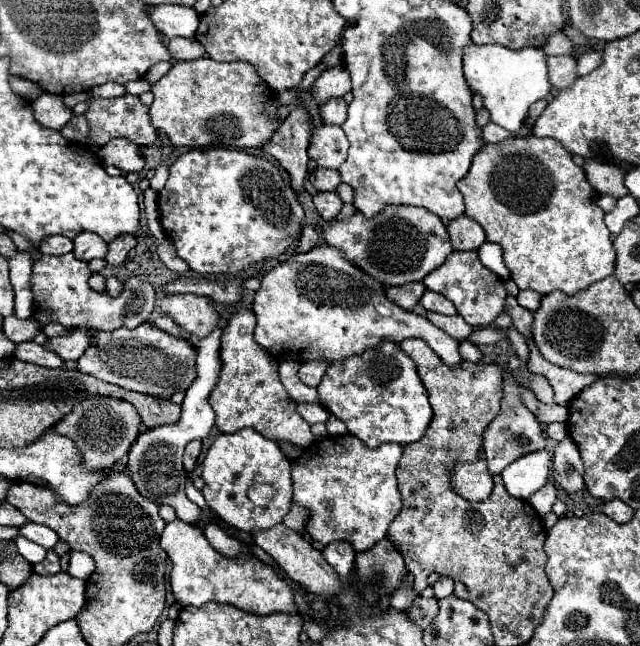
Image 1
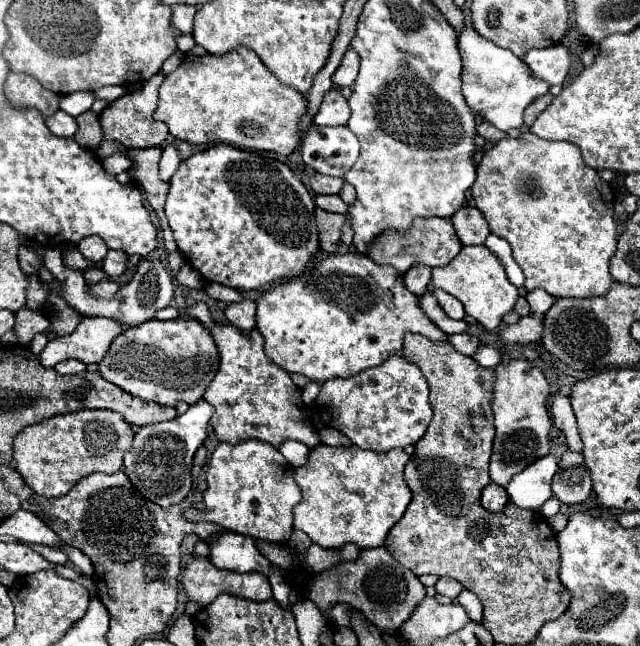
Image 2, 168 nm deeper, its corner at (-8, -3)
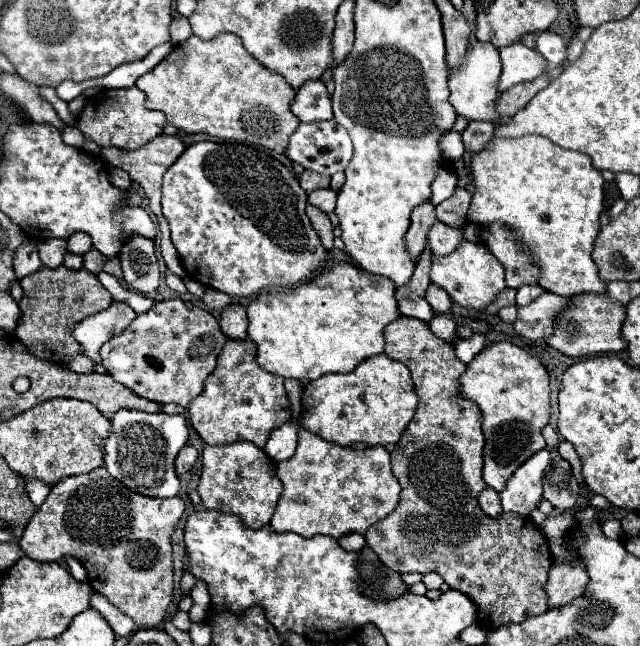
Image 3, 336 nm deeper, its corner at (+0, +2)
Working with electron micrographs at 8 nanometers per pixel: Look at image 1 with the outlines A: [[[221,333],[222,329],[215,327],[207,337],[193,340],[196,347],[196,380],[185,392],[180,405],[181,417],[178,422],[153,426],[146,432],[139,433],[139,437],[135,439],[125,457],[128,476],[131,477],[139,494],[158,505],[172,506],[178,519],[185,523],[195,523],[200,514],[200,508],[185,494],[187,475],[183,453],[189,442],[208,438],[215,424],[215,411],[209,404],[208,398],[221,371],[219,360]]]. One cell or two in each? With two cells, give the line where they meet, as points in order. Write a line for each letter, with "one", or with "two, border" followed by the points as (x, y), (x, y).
A: one

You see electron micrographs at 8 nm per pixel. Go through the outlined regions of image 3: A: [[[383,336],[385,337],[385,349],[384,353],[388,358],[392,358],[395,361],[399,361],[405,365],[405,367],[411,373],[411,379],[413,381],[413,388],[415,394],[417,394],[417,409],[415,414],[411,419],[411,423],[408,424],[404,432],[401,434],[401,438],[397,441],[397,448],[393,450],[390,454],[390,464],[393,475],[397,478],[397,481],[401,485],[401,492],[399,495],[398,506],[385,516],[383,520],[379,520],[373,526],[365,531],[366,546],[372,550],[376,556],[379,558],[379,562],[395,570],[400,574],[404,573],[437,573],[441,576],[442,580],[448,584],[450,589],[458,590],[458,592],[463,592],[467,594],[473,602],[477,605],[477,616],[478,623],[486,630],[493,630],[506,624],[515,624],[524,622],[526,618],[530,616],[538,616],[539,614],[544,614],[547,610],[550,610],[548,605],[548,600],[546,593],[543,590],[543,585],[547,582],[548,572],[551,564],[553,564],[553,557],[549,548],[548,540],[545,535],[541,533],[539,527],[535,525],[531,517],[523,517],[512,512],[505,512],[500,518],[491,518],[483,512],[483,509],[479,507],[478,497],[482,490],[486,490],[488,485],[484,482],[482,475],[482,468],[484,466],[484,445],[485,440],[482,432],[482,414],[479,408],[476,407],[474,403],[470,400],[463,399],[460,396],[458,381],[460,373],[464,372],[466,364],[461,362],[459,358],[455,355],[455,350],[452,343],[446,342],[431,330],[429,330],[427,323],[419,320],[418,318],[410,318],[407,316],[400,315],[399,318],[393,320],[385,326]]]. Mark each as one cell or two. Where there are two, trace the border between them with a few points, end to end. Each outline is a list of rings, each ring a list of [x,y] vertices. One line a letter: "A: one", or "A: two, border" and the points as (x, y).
A: one

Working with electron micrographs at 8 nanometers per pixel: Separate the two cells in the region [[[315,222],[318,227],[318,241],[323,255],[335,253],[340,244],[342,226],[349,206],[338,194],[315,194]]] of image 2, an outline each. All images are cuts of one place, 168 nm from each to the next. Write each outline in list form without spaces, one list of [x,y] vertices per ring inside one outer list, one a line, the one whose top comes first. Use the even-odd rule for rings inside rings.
[[[315,194],[313,198],[316,208],[322,211],[340,214],[347,214],[349,211],[349,206],[338,194]]]
[[[315,208],[316,227],[318,227],[318,241],[323,255],[335,253],[340,244],[342,226],[346,221],[345,214],[331,213]]]

